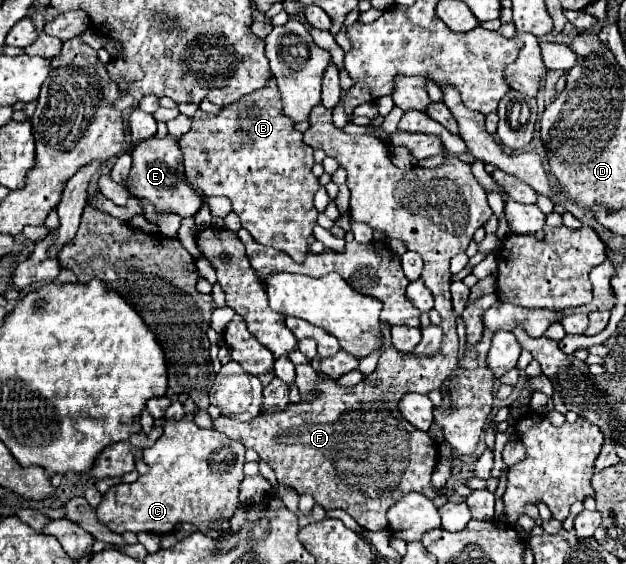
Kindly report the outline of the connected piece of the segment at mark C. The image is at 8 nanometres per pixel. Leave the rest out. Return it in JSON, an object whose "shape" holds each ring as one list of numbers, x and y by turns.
{"shape":[[191,420,165,422,163,436,147,450,143,460,149,466,147,476,133,484,111,486,101,504,97,518,113,532,153,532,169,534,177,524,195,524,207,536,229,532,229,518,235,514,239,500,237,488,243,480,245,446,223,436,221,432,199,428]]}

